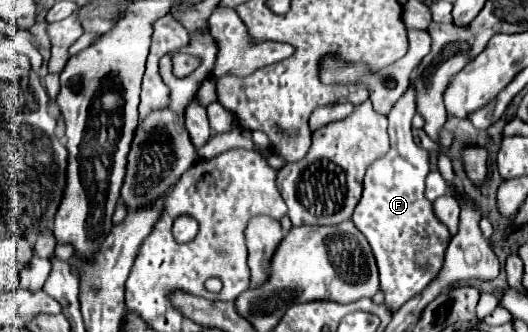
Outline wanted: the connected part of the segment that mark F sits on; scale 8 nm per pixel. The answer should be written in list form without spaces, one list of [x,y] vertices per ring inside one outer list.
[[[409,89],[397,105],[389,113],[389,139],[391,139],[391,151],[377,159],[365,173],[365,185],[363,185],[363,195],[355,207],[355,213],[351,221],[355,227],[367,237],[373,255],[377,259],[379,275],[381,275],[381,289],[385,293],[385,305],[391,311],[397,311],[405,301],[421,293],[439,273],[443,265],[443,255],[447,249],[447,243],[451,239],[449,231],[445,225],[441,225],[433,213],[431,203],[425,199],[423,189],[425,189],[425,177],[429,173],[429,153],[415,145],[413,135],[411,135],[411,119],[415,115],[415,93]]]

